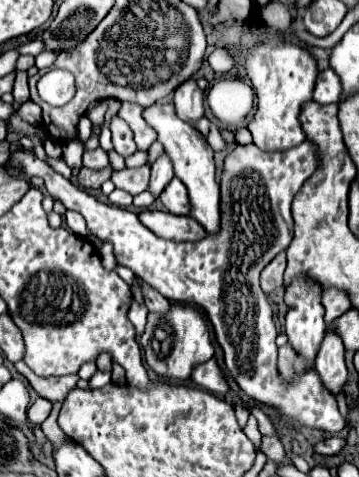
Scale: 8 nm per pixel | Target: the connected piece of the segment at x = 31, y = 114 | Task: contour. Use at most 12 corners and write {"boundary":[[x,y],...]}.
{"boundary":[[33,100],[21,104],[19,114],[37,126],[41,108]]}

